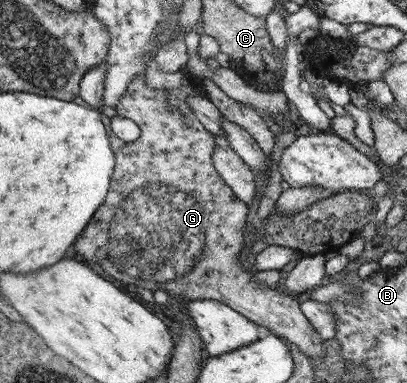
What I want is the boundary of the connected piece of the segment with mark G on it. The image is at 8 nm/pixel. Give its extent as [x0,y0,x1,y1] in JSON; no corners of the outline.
[75,73,325,358]

